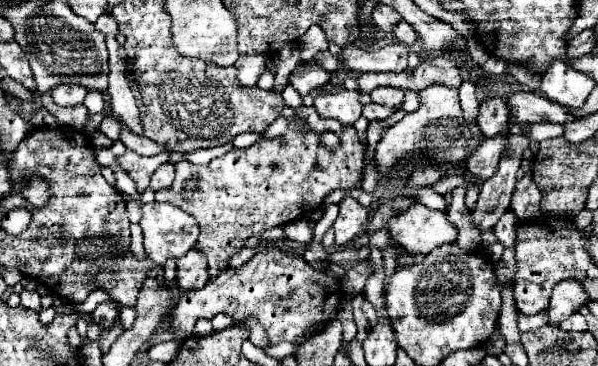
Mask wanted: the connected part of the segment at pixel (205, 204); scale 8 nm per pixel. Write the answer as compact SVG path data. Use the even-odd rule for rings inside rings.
M300 106L296 114L308 122L310 132L302 134L294 124L290 124L286 134L282 134L280 138L258 140L244 150L234 148L226 156L206 166L178 162L174 184L166 190L156 192L156 202L174 204L198 220L200 236L196 248L208 256L210 276L226 268L228 256L236 254L244 246L244 242L234 242L244 226L282 226L290 220L310 214L318 204L322 204L324 196L336 188L360 188L364 150L360 146L354 126L344 126L338 120L324 120L318 116L314 106ZM324 130L340 132L338 150L328 152L320 144L318 134ZM192 176L198 176L198 190L192 194L190 200L186 200L182 194L184 180Z

